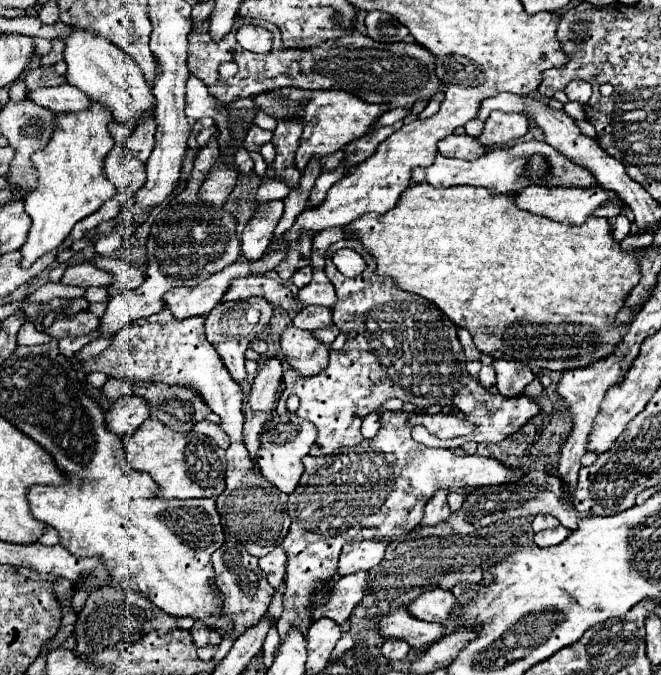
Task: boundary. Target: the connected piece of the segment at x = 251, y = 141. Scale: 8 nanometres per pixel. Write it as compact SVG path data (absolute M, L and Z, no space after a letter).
M250 126L244 140L244 147L248 148L248 151L259 151L262 144L271 142L273 138L273 132L268 130L262 130L258 126Z

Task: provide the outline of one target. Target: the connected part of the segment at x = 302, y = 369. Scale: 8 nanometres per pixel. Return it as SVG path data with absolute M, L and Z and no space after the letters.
M290 326L282 332L280 344L282 344L282 356L302 376L318 374L328 364L330 348L322 344L310 330Z

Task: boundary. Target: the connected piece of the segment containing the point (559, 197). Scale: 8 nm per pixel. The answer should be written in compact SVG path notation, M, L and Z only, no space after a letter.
M532 184L528 188L522 188L516 194L516 204L520 208L540 214L540 216L548 216L550 220L558 220L564 224L584 224L584 220L590 218L596 208L600 208L602 204L606 204L610 200L616 202L616 200L620 200L620 196L616 196L616 192L608 192L600 186L596 186L596 188L548 188L548 186Z

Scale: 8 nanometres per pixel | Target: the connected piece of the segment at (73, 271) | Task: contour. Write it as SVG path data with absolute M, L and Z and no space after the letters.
M78 264L72 268L66 268L64 276L60 282L70 284L70 286L82 286L82 288L90 288L90 286L104 286L108 288L112 284L114 276L108 270L96 268L94 264Z

